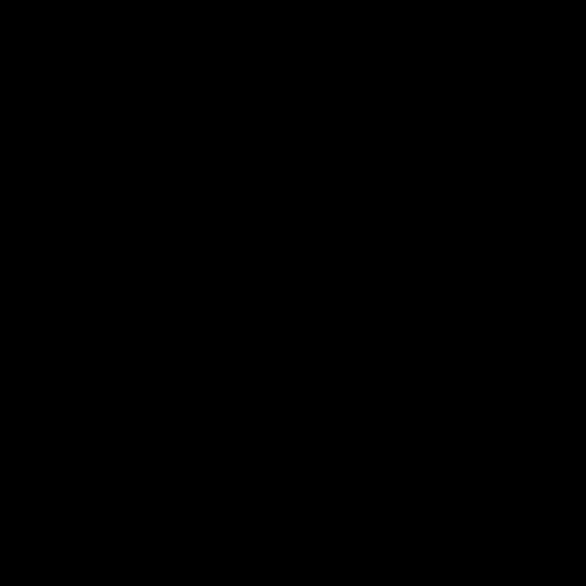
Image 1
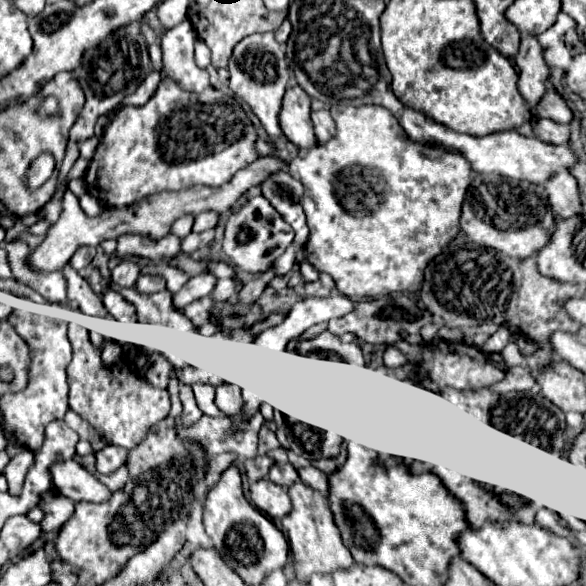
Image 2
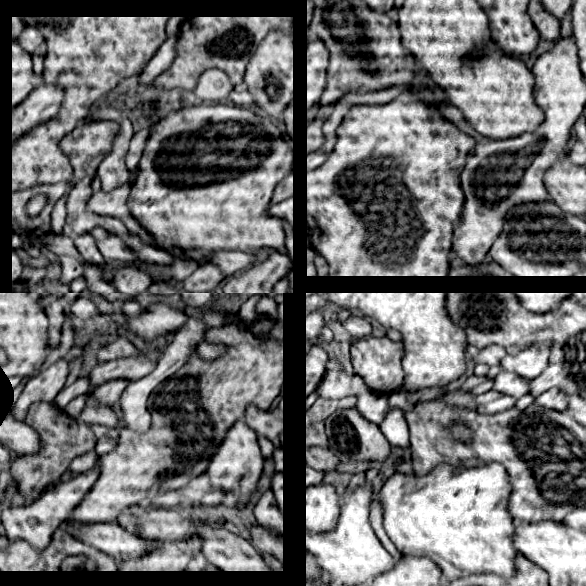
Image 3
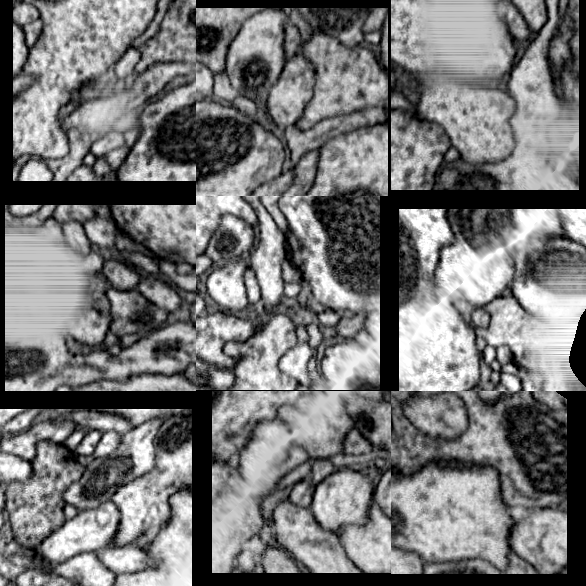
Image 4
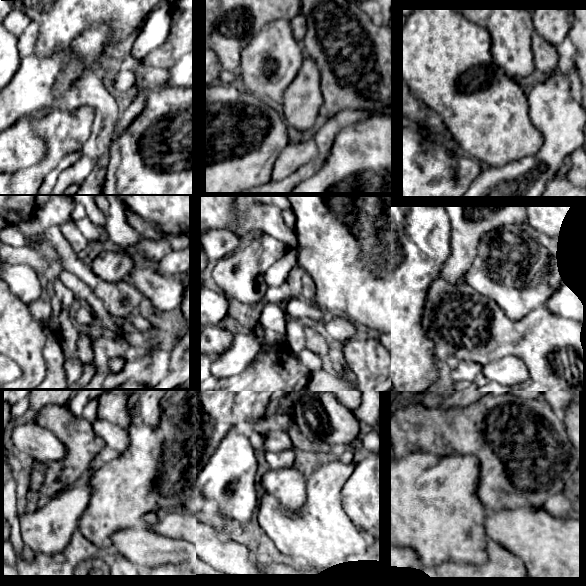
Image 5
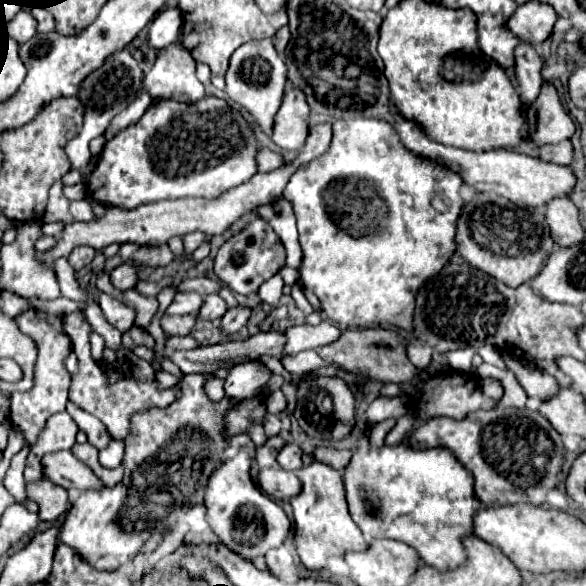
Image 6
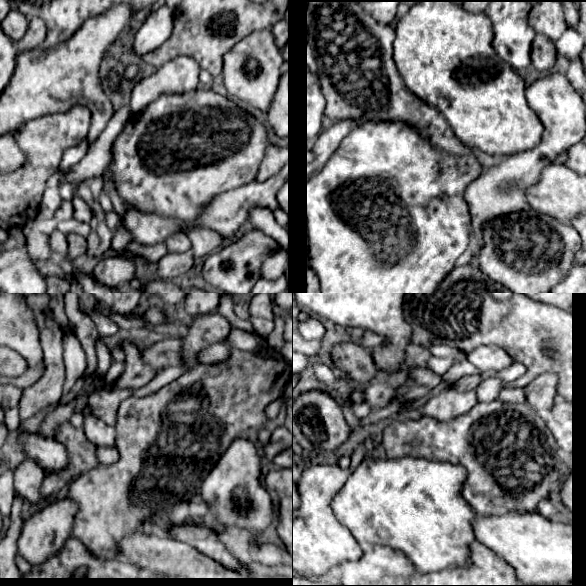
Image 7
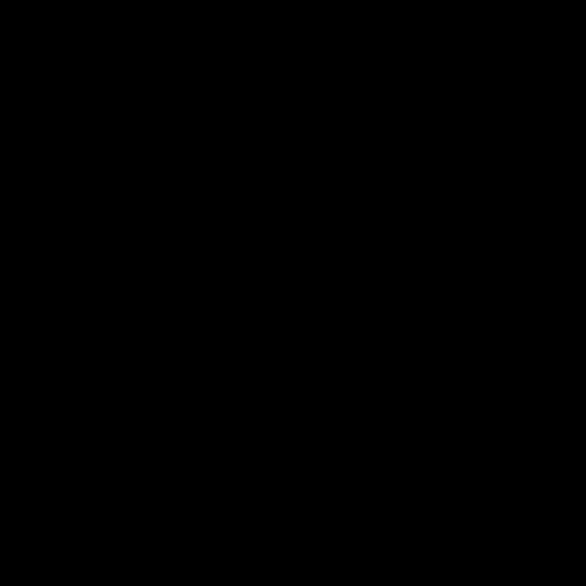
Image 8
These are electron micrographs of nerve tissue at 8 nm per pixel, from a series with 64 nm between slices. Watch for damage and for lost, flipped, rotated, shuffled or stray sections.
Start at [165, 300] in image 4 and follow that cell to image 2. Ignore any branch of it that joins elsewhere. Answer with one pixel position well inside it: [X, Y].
[198, 287]

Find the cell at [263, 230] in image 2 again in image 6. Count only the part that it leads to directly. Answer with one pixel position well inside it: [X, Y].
[249, 260]

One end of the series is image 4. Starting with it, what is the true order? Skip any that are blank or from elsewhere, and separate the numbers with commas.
4, 3, 5, 7, 6, 2

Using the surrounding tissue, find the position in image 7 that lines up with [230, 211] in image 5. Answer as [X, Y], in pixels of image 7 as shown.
[220, 209]

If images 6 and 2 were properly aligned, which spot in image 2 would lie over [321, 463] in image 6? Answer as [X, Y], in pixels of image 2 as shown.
[312, 488]

